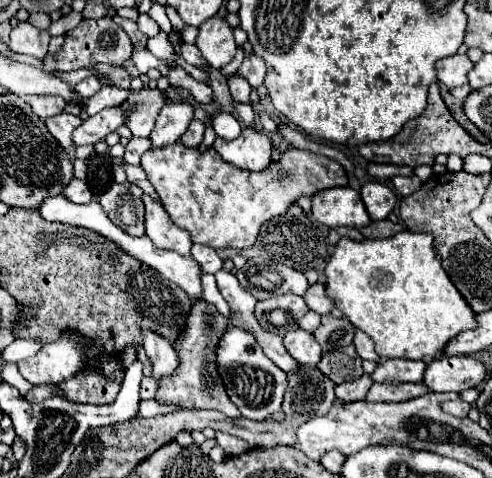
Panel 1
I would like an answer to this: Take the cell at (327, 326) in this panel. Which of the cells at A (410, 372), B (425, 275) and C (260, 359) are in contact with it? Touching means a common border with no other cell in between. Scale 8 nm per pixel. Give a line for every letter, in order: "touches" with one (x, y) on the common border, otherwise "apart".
A: apart
B: touches (350, 321)
C: apart

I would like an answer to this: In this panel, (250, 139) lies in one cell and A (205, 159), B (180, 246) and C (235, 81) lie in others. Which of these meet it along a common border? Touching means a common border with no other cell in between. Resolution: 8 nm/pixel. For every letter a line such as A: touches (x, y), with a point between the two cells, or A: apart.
A: touches (235, 165)
B: apart
C: apart

